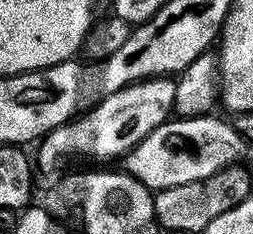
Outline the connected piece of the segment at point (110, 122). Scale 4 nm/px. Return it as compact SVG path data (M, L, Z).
M162 76L132 82L130 86L119 88L119 92L111 92L111 96L95 103L84 114L71 122L64 122L40 139L36 147L36 169L38 166L41 170L53 170L64 158L77 158L80 154L90 154L93 158L119 158L127 154L168 119L173 109L175 90L176 81L172 77Z

